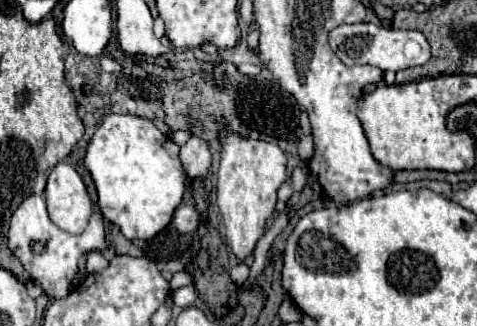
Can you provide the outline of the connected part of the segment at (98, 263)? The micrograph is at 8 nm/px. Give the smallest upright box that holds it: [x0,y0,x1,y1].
[86,251,108,273]

